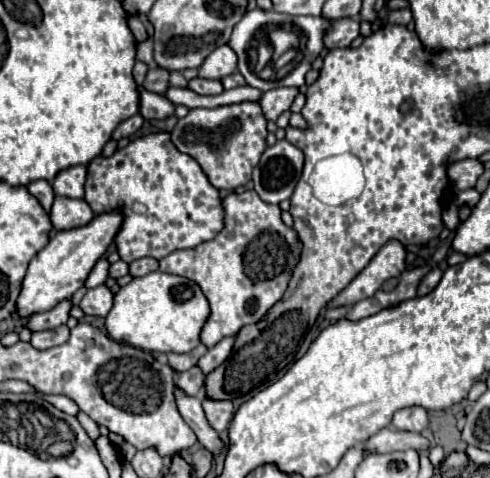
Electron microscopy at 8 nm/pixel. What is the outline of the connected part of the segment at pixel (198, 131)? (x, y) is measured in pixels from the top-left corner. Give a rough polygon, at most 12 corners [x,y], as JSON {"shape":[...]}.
{"shape":[[259,103],[191,109],[171,141],[217,189],[267,147]]}

